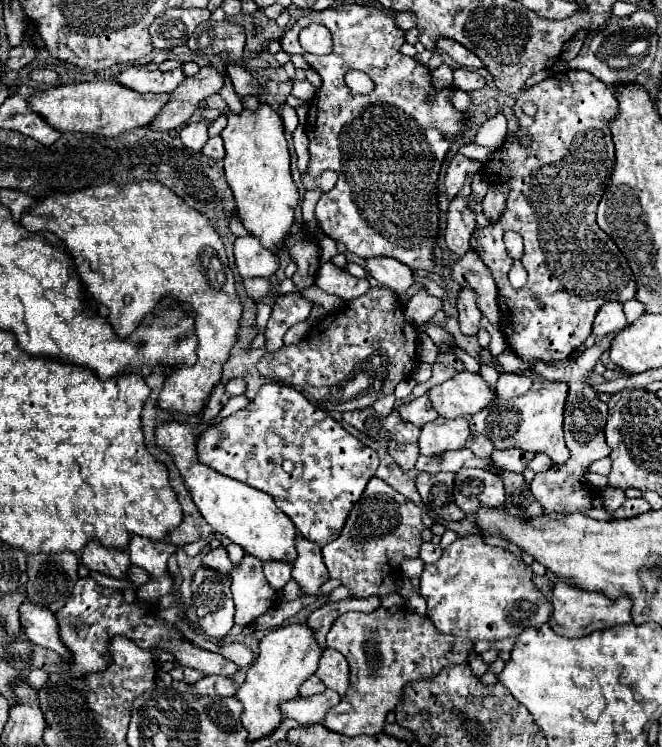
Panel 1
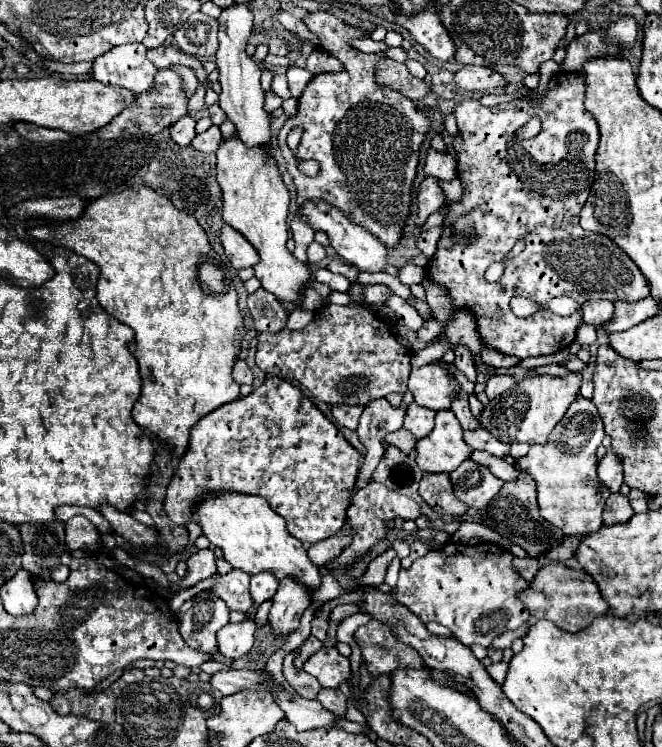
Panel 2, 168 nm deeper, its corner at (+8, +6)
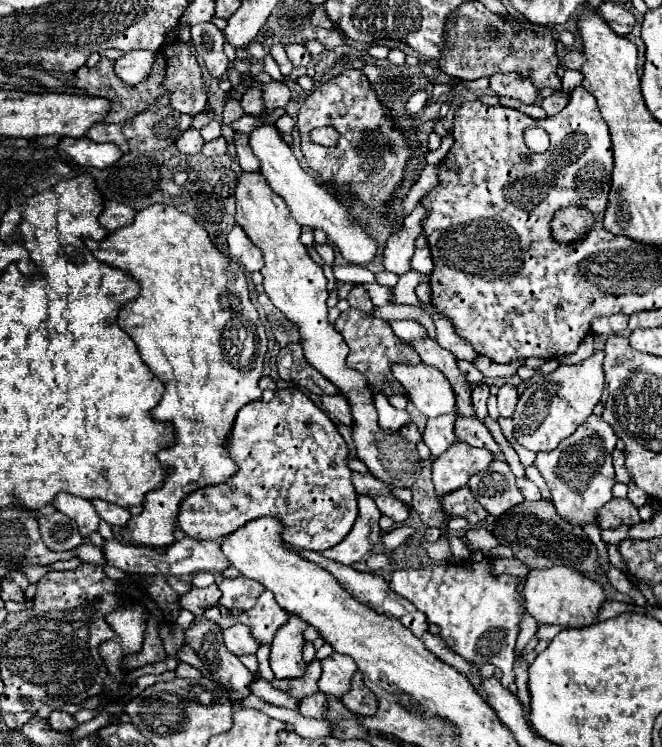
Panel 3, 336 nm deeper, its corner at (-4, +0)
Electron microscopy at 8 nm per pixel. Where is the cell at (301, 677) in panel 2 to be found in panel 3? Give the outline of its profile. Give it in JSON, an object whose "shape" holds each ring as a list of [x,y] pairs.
{"shape":[[[316,691],[314,695],[308,695],[300,701],[300,713],[304,717],[316,717],[322,719],[328,713],[328,701],[326,701],[326,693]]]}

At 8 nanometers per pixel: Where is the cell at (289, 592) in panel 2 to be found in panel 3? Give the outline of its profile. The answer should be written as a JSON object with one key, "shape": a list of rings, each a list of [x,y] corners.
{"shape":[[[290,615],[288,623],[284,623],[280,631],[276,631],[270,651],[270,667],[278,679],[304,675],[306,663],[302,659],[302,647],[306,643],[306,629],[308,623],[304,623],[304,619],[296,619],[296,615]]]}

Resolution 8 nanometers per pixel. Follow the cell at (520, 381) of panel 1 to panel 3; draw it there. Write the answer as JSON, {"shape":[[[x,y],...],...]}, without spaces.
{"shape":[[[502,385],[496,397],[498,397],[500,415],[502,417],[510,417],[514,407],[516,407],[516,401],[518,401],[518,389],[514,385]]]}

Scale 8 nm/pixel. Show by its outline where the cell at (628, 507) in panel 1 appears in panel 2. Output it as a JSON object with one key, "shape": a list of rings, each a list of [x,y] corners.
{"shape":[[[612,493],[606,499],[606,507],[604,507],[604,525],[618,525],[618,523],[626,523],[632,517],[632,507],[628,503],[628,497],[622,493]]]}

